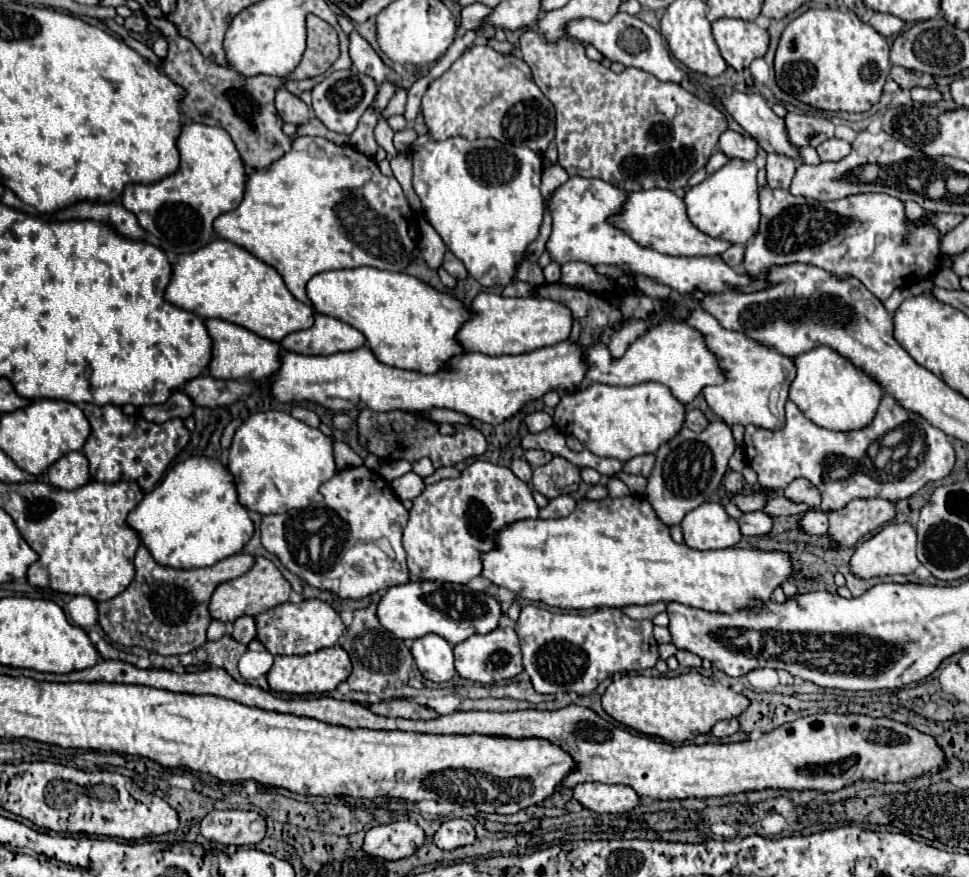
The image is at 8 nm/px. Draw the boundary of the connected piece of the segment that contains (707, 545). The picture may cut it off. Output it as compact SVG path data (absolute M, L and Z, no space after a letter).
M703 503L689 511L679 523L683 541L691 549L727 549L741 539L737 521L731 519L721 503Z

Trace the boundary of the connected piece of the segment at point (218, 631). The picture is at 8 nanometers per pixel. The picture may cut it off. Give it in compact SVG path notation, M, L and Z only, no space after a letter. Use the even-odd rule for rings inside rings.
M211 621L209 627L207 627L207 639L209 641L215 641L215 639L221 639L223 635L225 635L225 623Z

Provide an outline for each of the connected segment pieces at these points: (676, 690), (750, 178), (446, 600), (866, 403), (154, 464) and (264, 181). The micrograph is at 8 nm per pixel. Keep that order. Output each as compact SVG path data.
M697 671L657 679L637 673L621 675L603 693L603 709L615 721L671 743L693 741L697 735L709 733L717 721L739 717L747 707L749 699L743 693L735 693L731 687L725 687Z
M759 151L757 159L743 161L731 159L719 171L709 175L699 185L685 191L683 201L687 207L689 221L705 235L715 239L725 239L729 243L747 243L759 223L759 201L757 201L757 169L765 165L765 151Z
M409 581L389 587L377 603L379 623L399 639L419 639L421 635L435 633L451 645L465 641L475 633L489 633L499 625L501 607L489 593L477 593L457 583L439 581Z
M815 347L793 357L793 363L797 375L791 381L789 399L801 407L801 413L807 419L813 419L819 427L829 427L831 431L853 431L857 427L865 427L865 423L873 419L883 395L881 387L831 347Z
M85 403L83 411L91 423L91 435L87 437L81 451L89 459L89 473L91 479L95 481L103 481L103 483L135 481L143 493L149 493L159 483L173 457L191 439L191 433L187 431L183 419L151 423L139 415L129 417L121 411L121 407L115 405L99 407L91 403Z
M297 137L283 157L247 175L243 201L235 211L219 215L213 221L213 231L219 239L229 239L259 261L275 267L291 295L311 305L305 295L305 283L317 273L361 265L403 271L415 251L417 221L397 179L385 177L373 159L351 145L335 145L321 137Z

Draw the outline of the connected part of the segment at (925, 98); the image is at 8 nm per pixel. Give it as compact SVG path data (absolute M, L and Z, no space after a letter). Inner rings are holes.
M915 87L915 89L911 89L911 99L913 101L919 101L919 103L937 103L937 101L941 101L941 93L937 91L937 89L921 89L921 87Z

